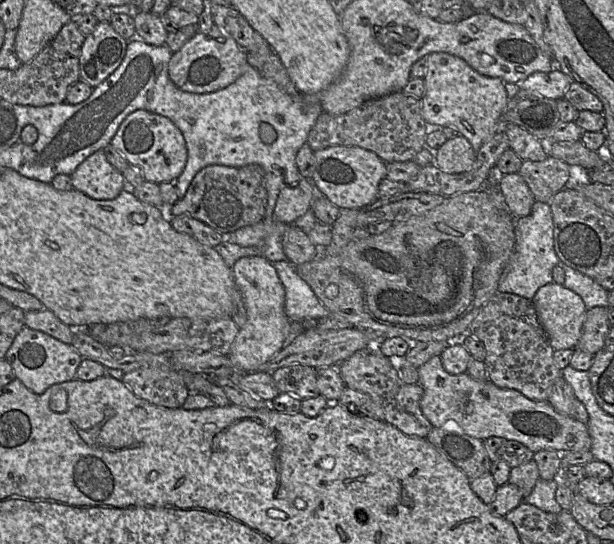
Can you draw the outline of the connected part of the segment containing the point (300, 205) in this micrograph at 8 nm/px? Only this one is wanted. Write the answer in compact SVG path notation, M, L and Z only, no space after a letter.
M302 178L297 186L282 188L274 209L274 218L279 222L293 224L311 208L312 202L312 182Z

